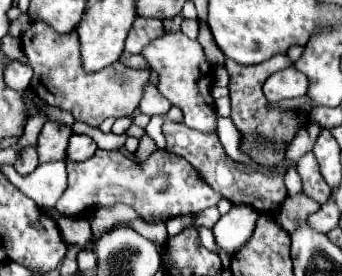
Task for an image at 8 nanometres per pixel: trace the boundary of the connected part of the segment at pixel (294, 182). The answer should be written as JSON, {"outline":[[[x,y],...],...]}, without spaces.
{"outline":[[[296,168],[288,170],[284,182],[286,182],[286,188],[288,188],[288,196],[294,196],[294,194],[302,192],[302,180],[300,180],[300,174],[296,172]]]}

